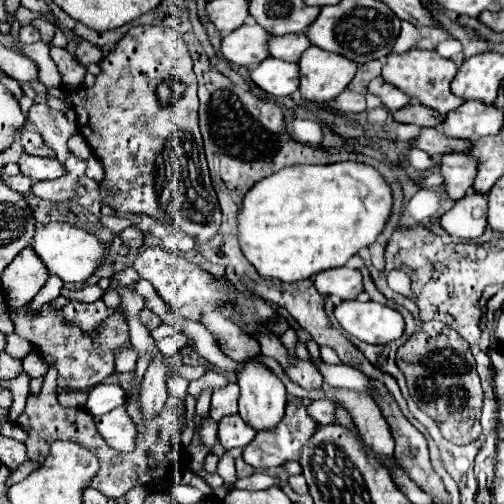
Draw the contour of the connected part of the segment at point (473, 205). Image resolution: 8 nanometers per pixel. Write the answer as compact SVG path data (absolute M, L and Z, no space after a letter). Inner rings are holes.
M466 194L456 200L454 206L440 216L440 226L450 236L462 240L476 240L486 228L488 200L482 194Z

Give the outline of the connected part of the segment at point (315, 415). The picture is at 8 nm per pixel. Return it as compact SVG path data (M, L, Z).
M318 400L318 402L310 402L306 406L308 416L320 424L320 420L334 420L334 406L328 400Z

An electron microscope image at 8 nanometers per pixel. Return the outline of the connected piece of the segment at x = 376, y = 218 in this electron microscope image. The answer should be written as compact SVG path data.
M338 162L328 166L292 166L262 178L240 206L238 242L246 260L264 278L296 282L312 278L318 272L344 266L360 248L370 246L382 232L392 208L392 192L384 178L366 164Z

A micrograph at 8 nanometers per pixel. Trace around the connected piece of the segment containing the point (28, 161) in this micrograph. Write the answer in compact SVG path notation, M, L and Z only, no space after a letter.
M28 154L20 156L18 166L20 172L28 176L32 182L60 178L66 172L64 164L60 164L56 158L42 158L42 156L28 156Z

